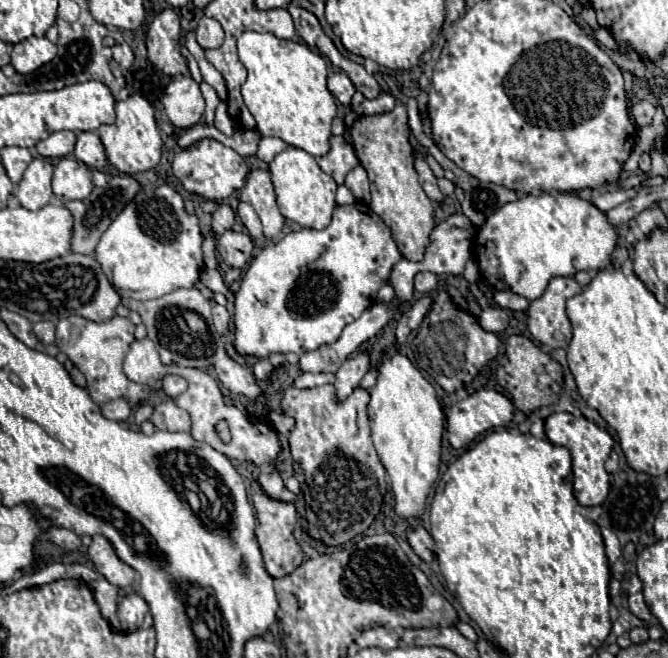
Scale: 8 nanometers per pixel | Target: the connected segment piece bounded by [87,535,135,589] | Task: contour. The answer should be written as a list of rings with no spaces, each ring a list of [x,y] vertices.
[[[95,535],[87,549],[87,555],[95,565],[95,571],[101,573],[111,585],[119,589],[127,589],[133,583],[135,571],[123,561],[119,561],[117,553],[111,549],[111,543],[105,537]]]

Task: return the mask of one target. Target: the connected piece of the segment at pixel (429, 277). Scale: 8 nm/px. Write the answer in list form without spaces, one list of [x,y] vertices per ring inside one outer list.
[[[417,273],[415,275],[415,291],[425,295],[425,293],[431,293],[433,289],[437,287],[437,279],[433,273]]]

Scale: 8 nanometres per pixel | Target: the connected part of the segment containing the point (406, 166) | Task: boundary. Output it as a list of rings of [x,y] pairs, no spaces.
[[[397,101],[391,113],[383,115],[361,115],[349,129],[355,155],[371,181],[371,211],[377,213],[393,233],[393,239],[401,255],[409,261],[423,261],[425,249],[429,245],[429,235],[435,227],[433,203],[425,195],[417,181],[417,173],[411,157],[411,131],[407,125],[407,109]]]

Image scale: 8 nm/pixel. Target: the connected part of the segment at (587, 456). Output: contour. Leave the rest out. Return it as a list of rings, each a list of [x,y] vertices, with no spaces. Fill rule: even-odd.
[[[551,413],[545,419],[545,435],[553,445],[567,447],[573,457],[573,493],[583,507],[601,505],[609,493],[609,473],[605,471],[605,459],[611,453],[613,439],[605,429],[587,421],[583,415],[575,417],[571,413]]]

